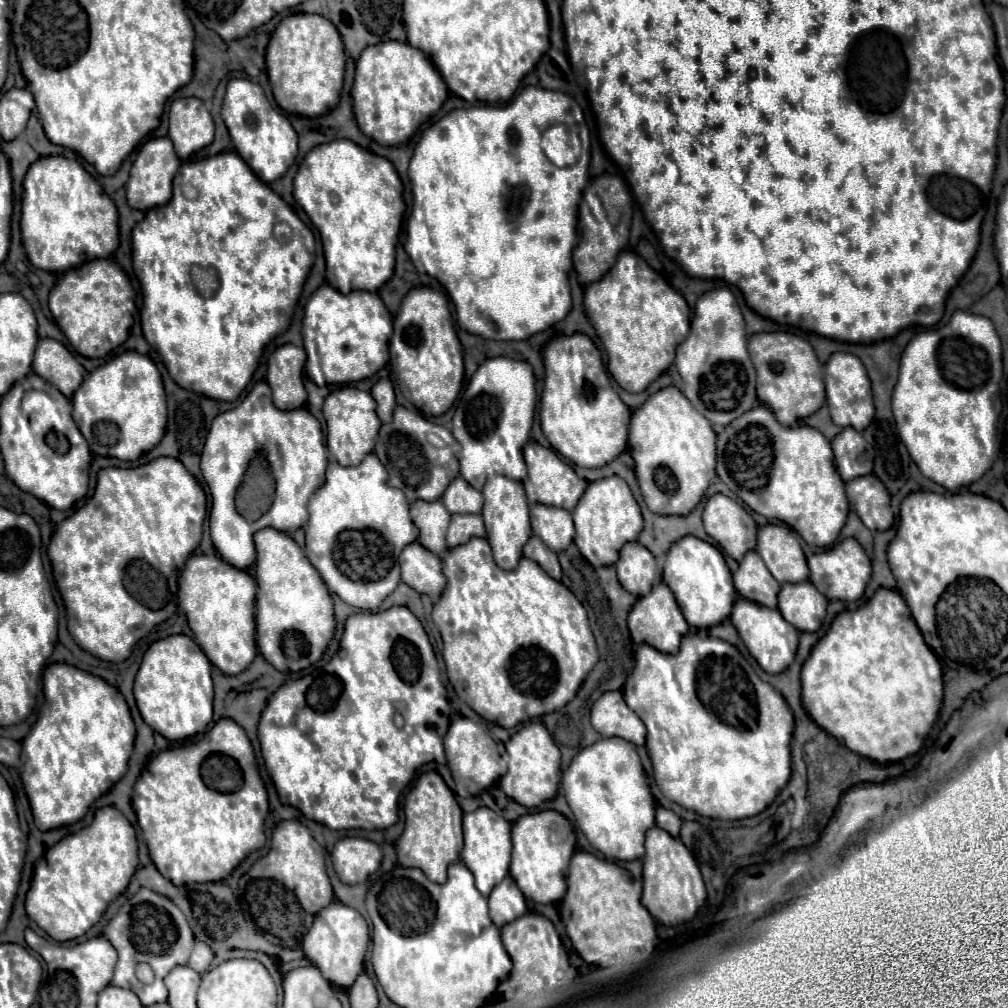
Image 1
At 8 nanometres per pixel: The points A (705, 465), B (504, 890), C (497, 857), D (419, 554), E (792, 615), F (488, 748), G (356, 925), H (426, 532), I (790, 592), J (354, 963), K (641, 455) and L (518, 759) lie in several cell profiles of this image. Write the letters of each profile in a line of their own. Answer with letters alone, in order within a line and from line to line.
A K
B
C
D
E I
F
G J
H
L

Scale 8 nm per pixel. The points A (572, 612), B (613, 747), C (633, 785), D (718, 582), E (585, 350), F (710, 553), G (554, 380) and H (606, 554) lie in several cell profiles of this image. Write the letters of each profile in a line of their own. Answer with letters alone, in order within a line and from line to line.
A
B C
D F
E G
H

